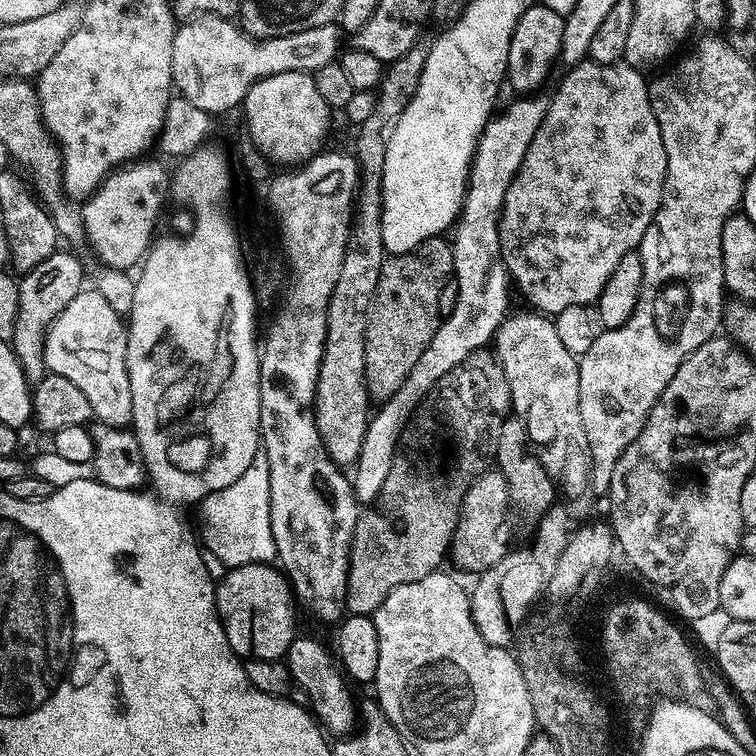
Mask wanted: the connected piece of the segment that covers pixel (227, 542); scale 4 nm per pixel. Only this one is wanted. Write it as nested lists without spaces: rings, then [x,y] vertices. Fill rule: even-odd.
[[[263,450],[257,452],[250,466],[246,466],[242,478],[214,490],[200,501],[198,511],[204,519],[203,547],[215,554],[227,569],[273,563],[277,559],[277,543],[270,518],[270,462]]]

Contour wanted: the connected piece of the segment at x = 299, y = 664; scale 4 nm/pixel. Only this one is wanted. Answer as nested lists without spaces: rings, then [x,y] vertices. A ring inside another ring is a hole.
[[[301,635],[290,646],[286,663],[295,687],[306,690],[311,711],[314,713],[317,721],[329,733],[332,731],[340,732],[336,734],[348,734],[355,729],[352,727],[355,724],[357,727],[358,724],[358,700],[357,697],[352,697],[352,692],[348,689],[350,681],[345,676],[343,668],[340,667],[337,657],[329,649],[328,652],[318,641]]]

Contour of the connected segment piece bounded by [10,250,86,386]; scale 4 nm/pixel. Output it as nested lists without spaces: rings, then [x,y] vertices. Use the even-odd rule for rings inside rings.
[[[57,250],[46,258],[46,262],[38,262],[34,270],[23,273],[19,277],[20,297],[18,298],[18,322],[15,323],[14,338],[11,346],[18,362],[22,362],[22,370],[26,374],[29,384],[35,385],[42,382],[42,378],[48,372],[44,347],[46,346],[46,334],[48,327],[78,298],[80,292],[85,291],[84,264],[76,256],[64,250]]]

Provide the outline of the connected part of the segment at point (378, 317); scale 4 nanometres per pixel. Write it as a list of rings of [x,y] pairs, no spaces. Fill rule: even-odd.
[[[443,235],[431,236],[414,250],[389,255],[382,266],[376,297],[372,303],[372,313],[366,330],[366,370],[364,380],[368,383],[368,394],[373,401],[388,400],[406,382],[414,362],[422,358],[426,346],[440,329],[442,315],[439,312],[439,292],[449,283],[452,271],[452,245]]]

